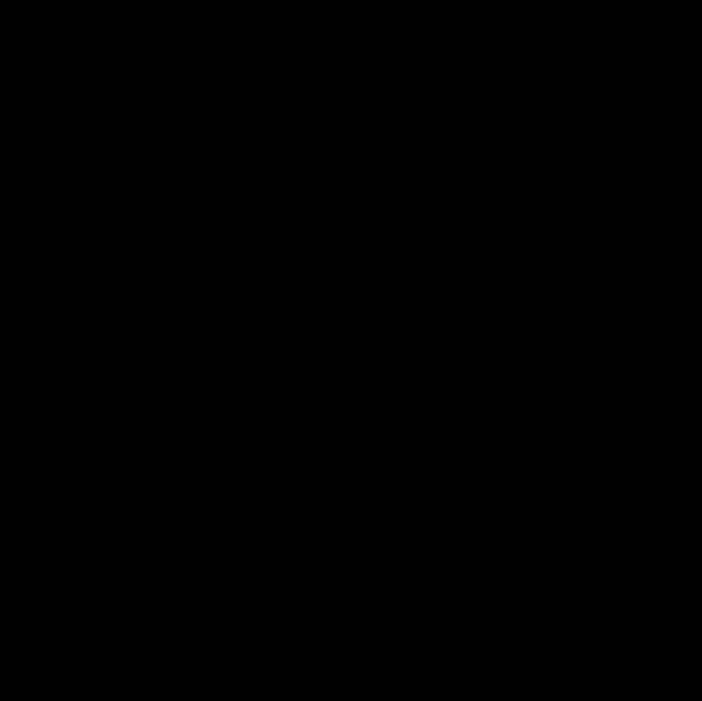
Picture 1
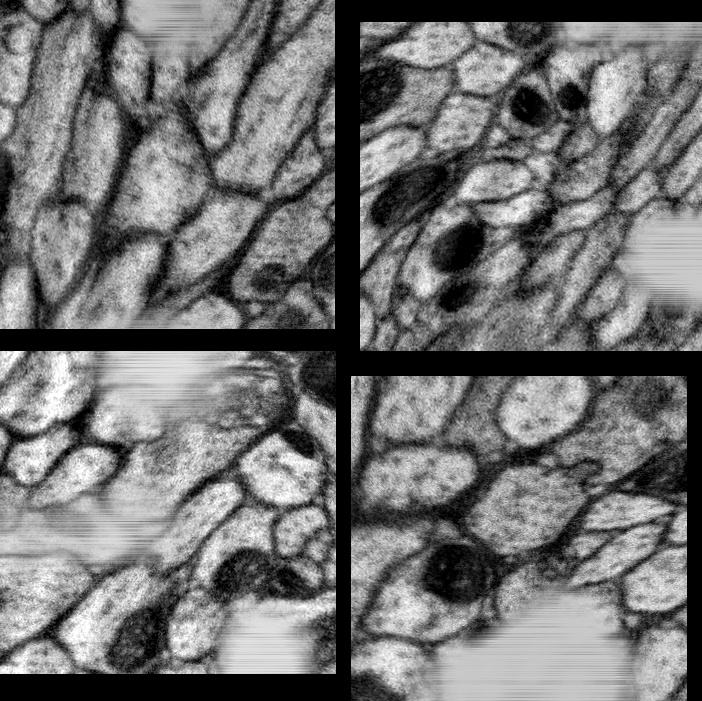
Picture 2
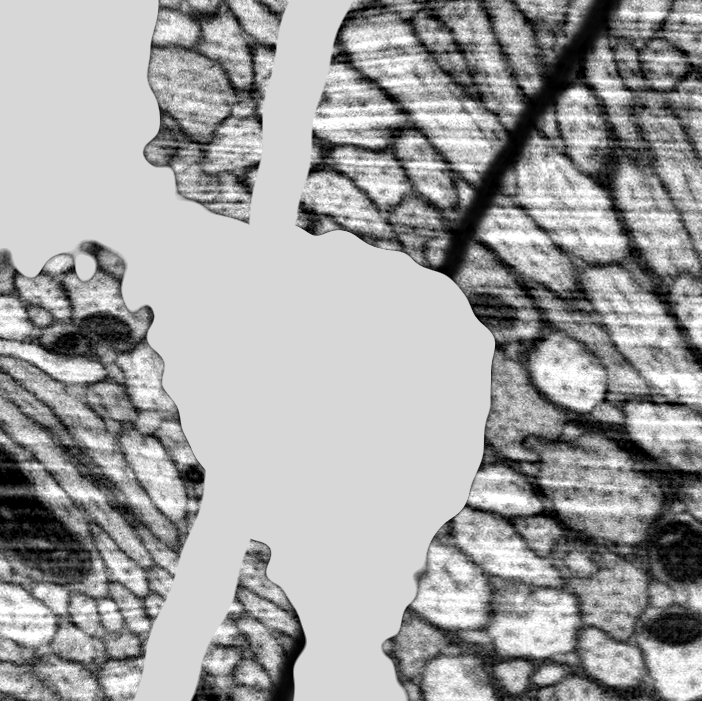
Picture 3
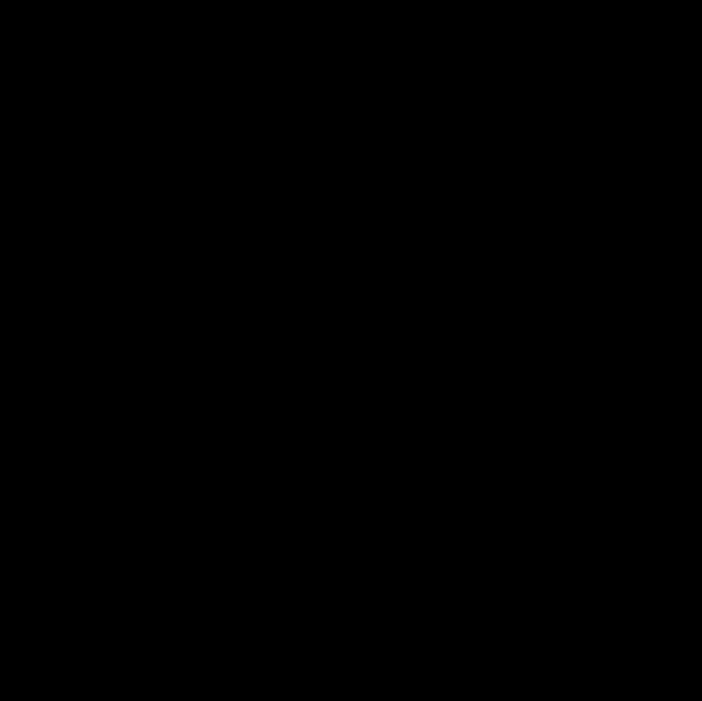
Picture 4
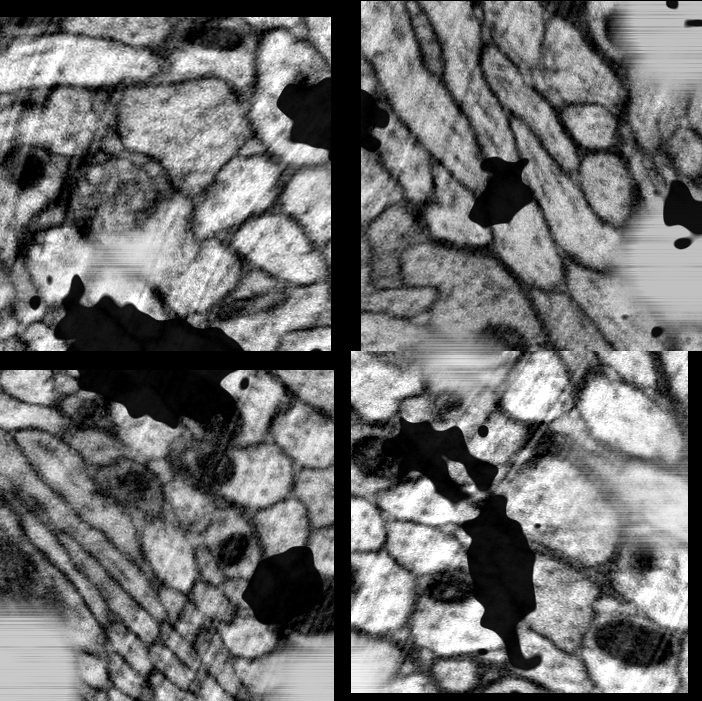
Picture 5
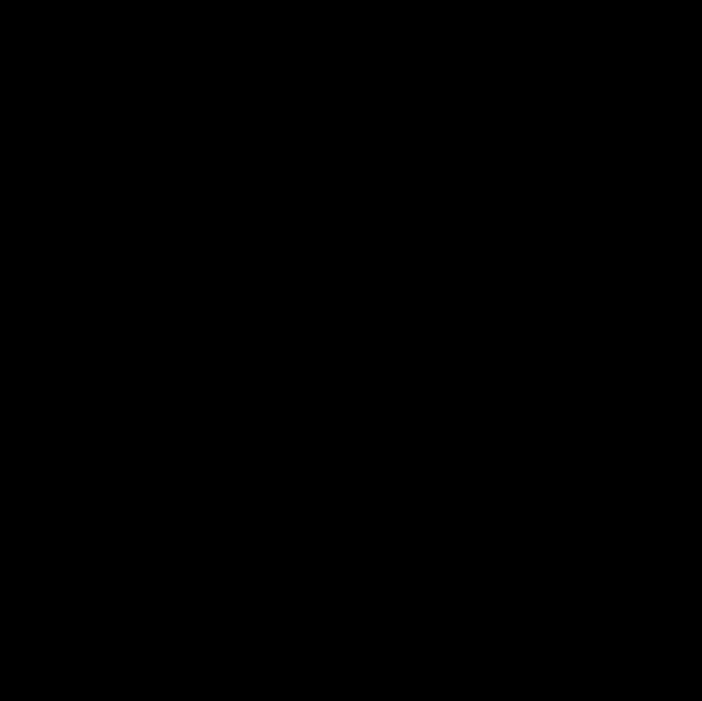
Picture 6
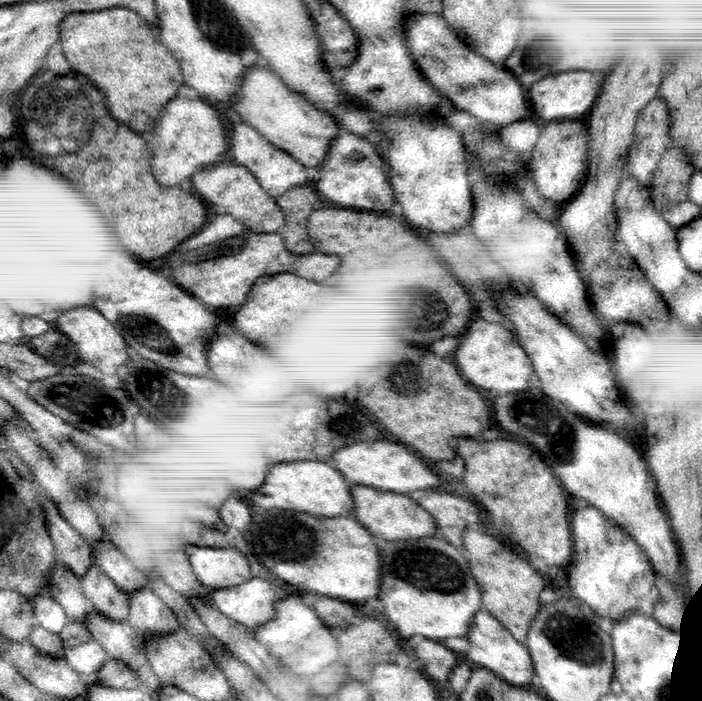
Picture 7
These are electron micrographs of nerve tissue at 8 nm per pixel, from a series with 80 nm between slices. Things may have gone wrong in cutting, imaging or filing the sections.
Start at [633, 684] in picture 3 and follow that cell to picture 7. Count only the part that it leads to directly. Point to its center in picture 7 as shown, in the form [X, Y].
[492, 646]

